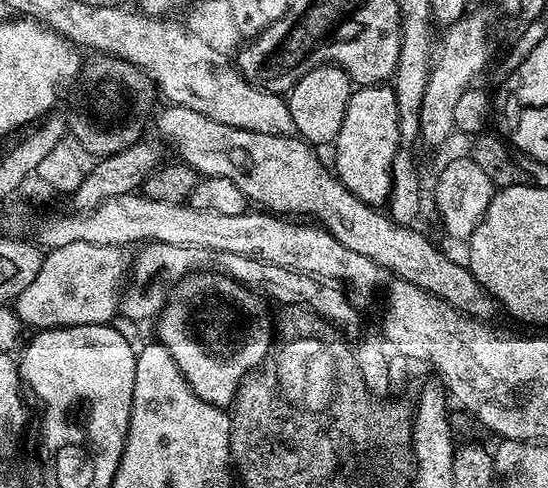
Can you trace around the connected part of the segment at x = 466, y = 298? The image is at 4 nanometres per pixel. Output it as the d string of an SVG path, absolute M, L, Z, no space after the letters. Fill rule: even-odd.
M174 105L163 107L155 115L157 131L162 135L160 138L166 144L174 143L177 146L178 157L176 158L182 164L194 167L205 177L214 175L235 181L235 185L239 185L239 189L243 189L246 200L253 202L254 199L257 202L254 204L260 205L270 212L289 213L285 211L295 211L305 214L302 216L312 217L326 231L331 232L340 243L347 245L347 249L352 249L355 253L363 253L363 257L371 257L371 261L378 263L386 272L393 271L389 273L392 273L396 278L411 281L411 285L419 285L419 289L438 295L440 299L447 301L457 311L462 311L464 315L470 315L472 319L489 321L494 318L492 315L499 311L497 300L481 288L481 283L475 281L475 277L469 272L469 268L464 262L456 263L455 260L448 259L423 232L416 231L418 229L416 226L401 226L395 220L390 219L384 210L367 204L359 197L352 195L342 185L336 174L330 168L328 171L321 164L320 157L313 152L316 150L296 134L271 136L268 133L251 132L245 128L220 124L193 109Z

